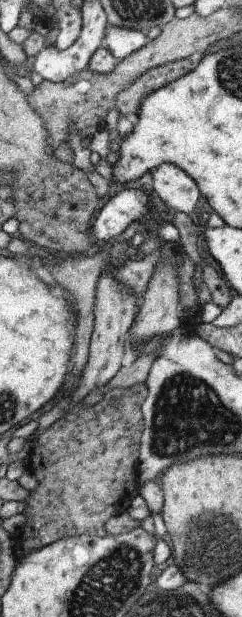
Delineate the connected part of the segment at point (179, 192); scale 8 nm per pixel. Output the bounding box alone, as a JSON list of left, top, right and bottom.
[152,164,201,215]

